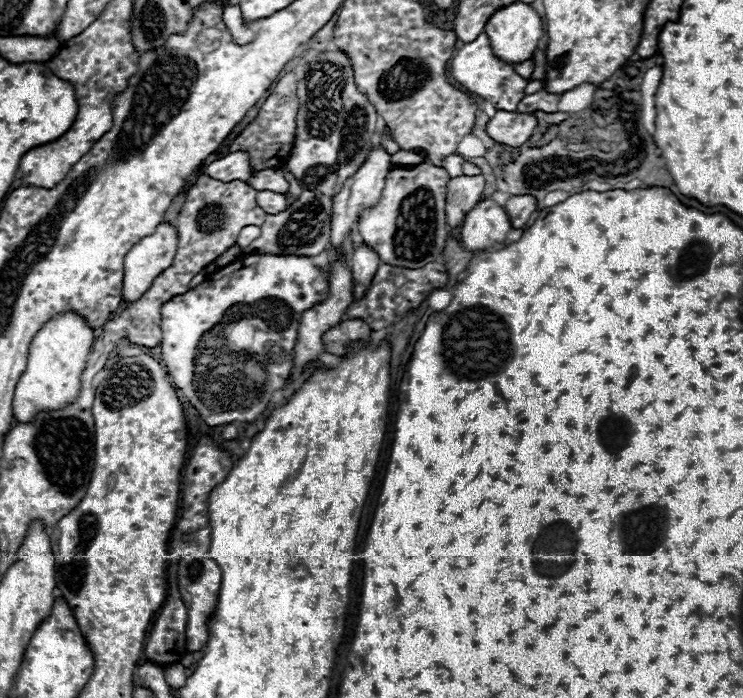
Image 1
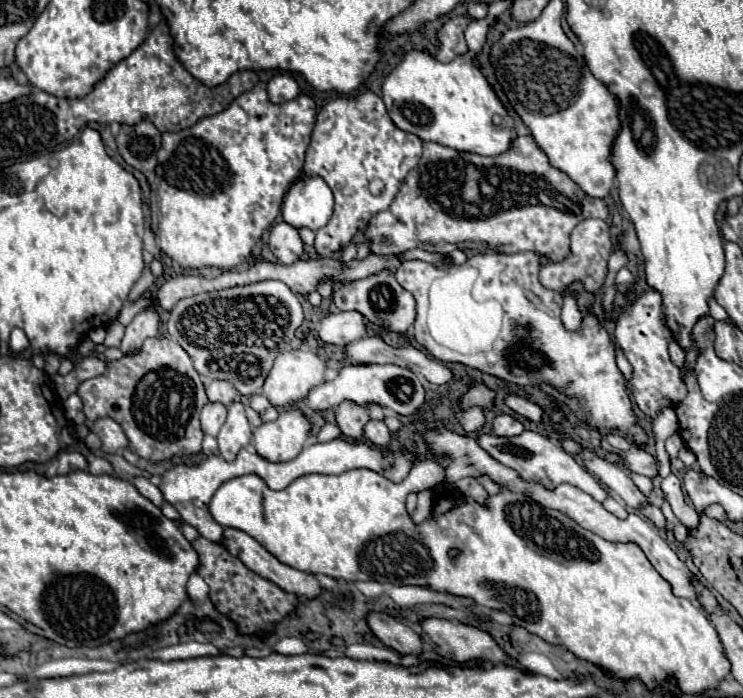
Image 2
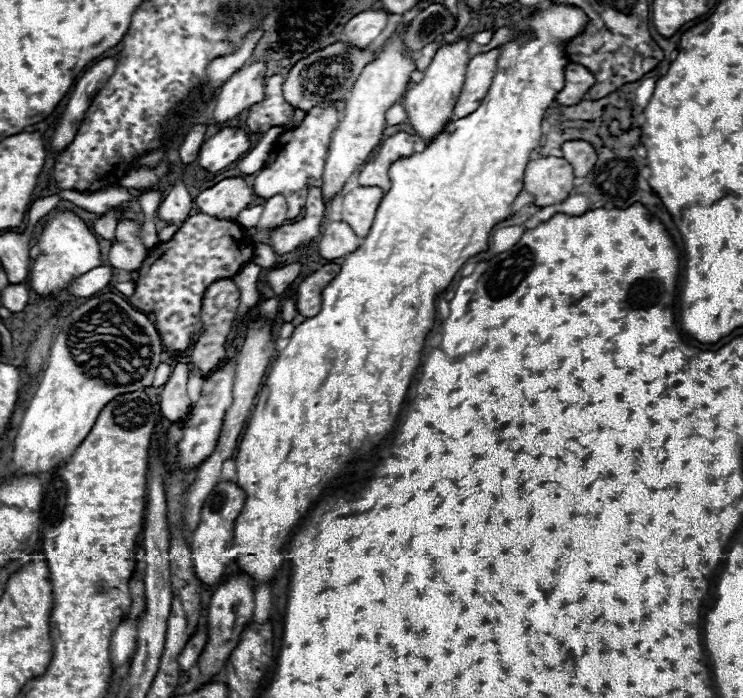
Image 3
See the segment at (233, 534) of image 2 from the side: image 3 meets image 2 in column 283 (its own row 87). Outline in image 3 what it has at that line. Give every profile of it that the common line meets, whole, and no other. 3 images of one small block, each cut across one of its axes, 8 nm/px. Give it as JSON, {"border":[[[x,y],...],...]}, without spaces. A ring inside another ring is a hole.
{"border":[[[568,64],[564,70],[564,88],[556,94],[560,106],[572,106],[582,100],[588,88],[594,84],[594,76],[580,64]]]}

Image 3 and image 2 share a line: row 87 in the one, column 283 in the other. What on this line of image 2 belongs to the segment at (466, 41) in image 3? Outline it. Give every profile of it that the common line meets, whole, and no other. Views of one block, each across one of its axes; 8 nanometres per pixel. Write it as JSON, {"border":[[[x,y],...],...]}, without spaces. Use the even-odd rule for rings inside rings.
{"border":[[[298,408],[280,412],[276,422],[264,422],[252,432],[252,446],[270,462],[286,462],[298,456],[308,440],[310,422]]]}

